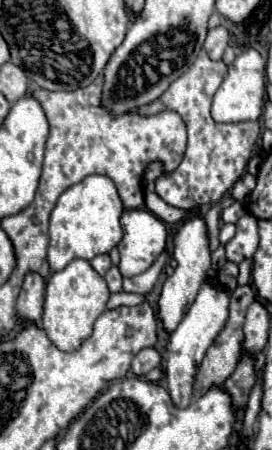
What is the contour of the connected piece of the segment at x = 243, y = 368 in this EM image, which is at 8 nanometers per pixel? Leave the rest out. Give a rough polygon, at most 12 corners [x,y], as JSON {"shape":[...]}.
{"shape":[[244,355],[222,391],[234,409],[246,409],[256,383],[254,359]]}

